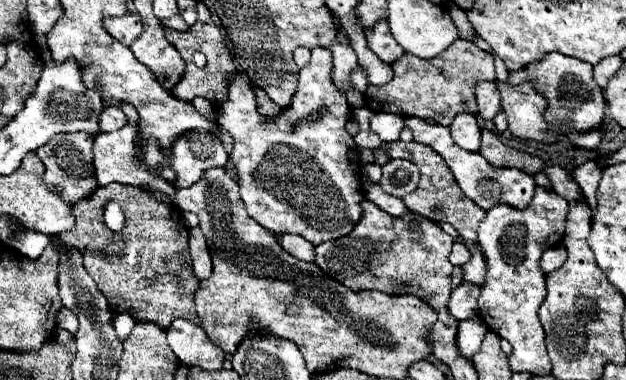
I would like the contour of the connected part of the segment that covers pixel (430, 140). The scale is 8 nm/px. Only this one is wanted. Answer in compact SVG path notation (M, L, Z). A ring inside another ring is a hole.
M408 116L404 118L404 124L412 130L414 134L414 142L426 144L430 148L434 148L450 166L454 178L458 180L462 192L474 200L480 208L490 210L496 204L510 204L514 208L526 208L534 196L534 178L526 172L520 172L516 168L496 168L492 164L488 164L478 152L464 152L450 136L450 128L440 126L440 124L430 124L424 118L416 118L416 116Z

